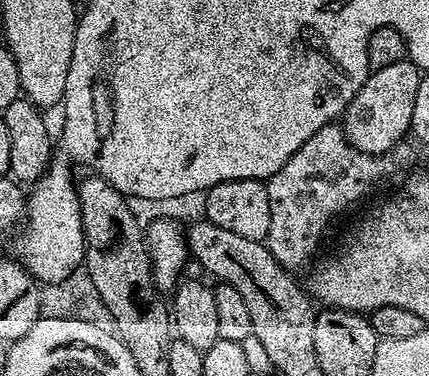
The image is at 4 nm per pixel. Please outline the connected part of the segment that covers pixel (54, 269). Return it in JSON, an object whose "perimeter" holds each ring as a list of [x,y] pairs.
{"perimeter":[[[54,158],[48,171],[28,188],[23,226],[16,235],[17,262],[42,284],[65,279],[84,264],[85,234],[81,224],[77,183],[63,160]]]}

